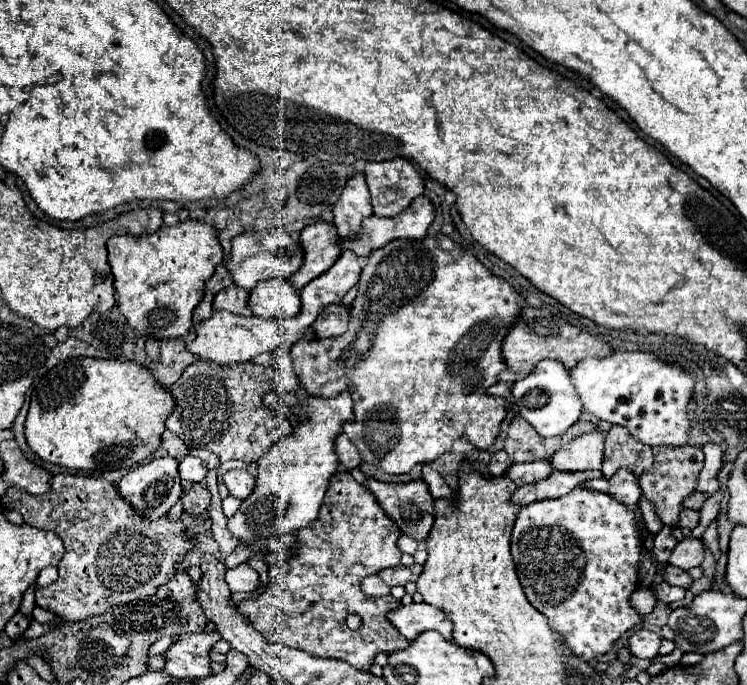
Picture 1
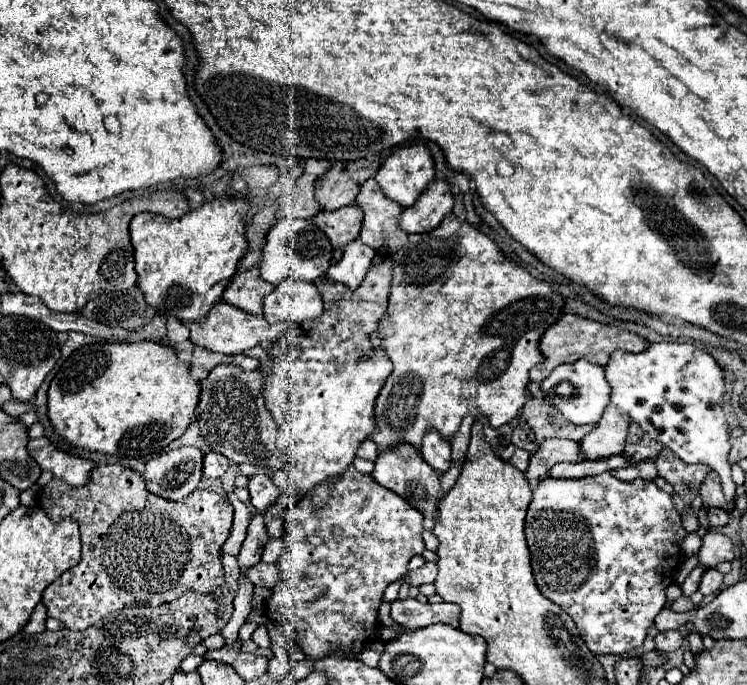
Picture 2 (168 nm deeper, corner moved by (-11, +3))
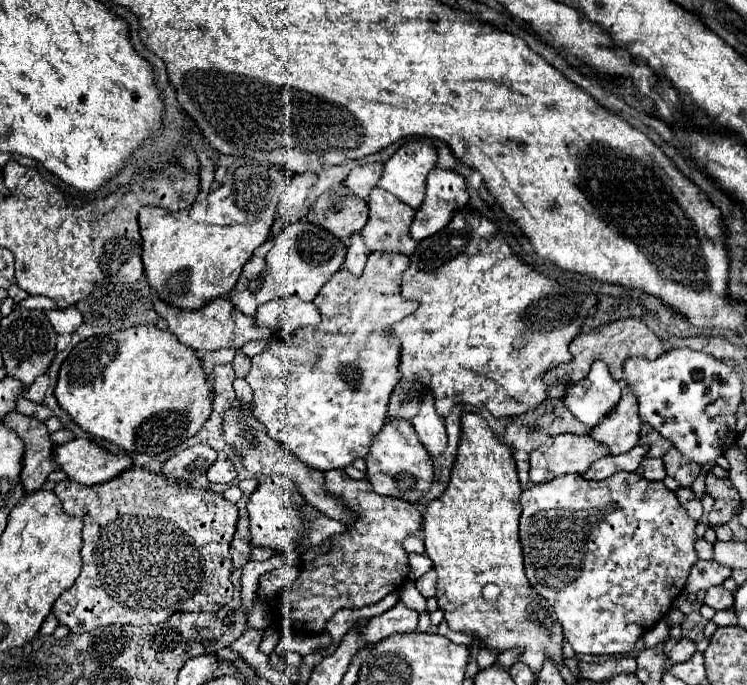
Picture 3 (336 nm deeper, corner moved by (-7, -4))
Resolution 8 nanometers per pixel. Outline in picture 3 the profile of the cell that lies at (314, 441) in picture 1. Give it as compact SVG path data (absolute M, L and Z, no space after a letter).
M371 252L367 264L365 264L365 270L359 278L353 278L347 270L339 270L331 276L331 280L319 290L319 294L315 296L315 306L319 308L321 312L321 324L319 326L309 326L309 328L299 328L291 334L285 334L285 332L277 332L275 336L269 338L269 346L267 350L259 352L257 356L251 358L251 370L249 374L245 376L247 384L253 388L253 404L255 404L255 416L257 420L261 420L261 424L265 424L267 428L267 434L273 436L277 442L281 442L289 452L293 452L301 462L309 464L311 468L315 470L335 470L335 468L347 468L351 466L357 458L365 458L369 448L371 448L371 442L373 438L377 436L377 432L383 428L385 424L385 414L387 414L387 400L395 388L395 384L399 382L399 370L397 370L397 364L399 364L399 340L391 340L391 324L403 320L405 316L409 316L411 312L415 312L417 304L415 302L409 302L409 300L403 300L399 296L399 280L401 280L401 274L403 274L403 268L407 268L407 256L399 254L399 252Z

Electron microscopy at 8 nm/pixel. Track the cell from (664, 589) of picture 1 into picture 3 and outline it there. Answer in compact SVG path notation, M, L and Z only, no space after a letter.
M697 560L689 572L685 592L697 594L699 590L707 590L709 586L723 584L723 580L729 576L731 576L731 570L723 568L721 564L715 564L715 560Z

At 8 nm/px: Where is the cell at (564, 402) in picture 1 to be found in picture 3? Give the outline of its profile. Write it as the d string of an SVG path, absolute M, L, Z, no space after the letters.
M597 360L583 380L565 390L563 404L581 424L593 428L599 424L599 418L619 402L619 396L619 382L609 374L609 368Z

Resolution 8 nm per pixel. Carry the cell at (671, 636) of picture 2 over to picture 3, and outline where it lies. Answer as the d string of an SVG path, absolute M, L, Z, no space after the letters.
M681 638L681 640L669 650L667 658L677 664L677 662L689 660L689 658L693 656L693 652L695 652L695 642L691 642L691 640L687 640L687 638Z

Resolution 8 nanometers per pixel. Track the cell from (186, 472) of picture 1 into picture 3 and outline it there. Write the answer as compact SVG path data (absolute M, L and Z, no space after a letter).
M217 460L217 462L211 464L211 468L207 470L209 482L223 482L223 484L229 484L235 476L237 476L237 472L235 472L231 460Z

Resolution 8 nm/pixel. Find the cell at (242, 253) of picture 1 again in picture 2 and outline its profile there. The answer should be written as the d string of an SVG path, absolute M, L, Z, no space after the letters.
M281 219L277 221L269 235L267 243L263 247L263 259L259 263L261 279L265 279L271 285L279 285L283 279L301 279L307 283L315 283L319 277L323 277L331 265L333 257L333 245L327 239L327 235L321 233L321 229L309 221L309 219Z

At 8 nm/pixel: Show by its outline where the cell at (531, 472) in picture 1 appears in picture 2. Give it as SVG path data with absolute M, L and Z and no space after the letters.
M553 437L543 441L543 445L539 445L539 449L531 455L531 463L525 477L529 481L537 481L537 479L543 479L553 465L563 461L579 463L581 459L583 459L583 449L579 449L577 441Z

